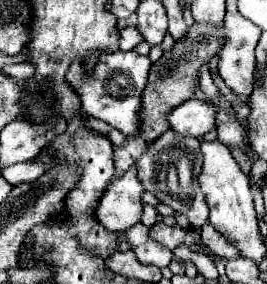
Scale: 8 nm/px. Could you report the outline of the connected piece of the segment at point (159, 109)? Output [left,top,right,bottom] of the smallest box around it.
[115,22,225,178]

